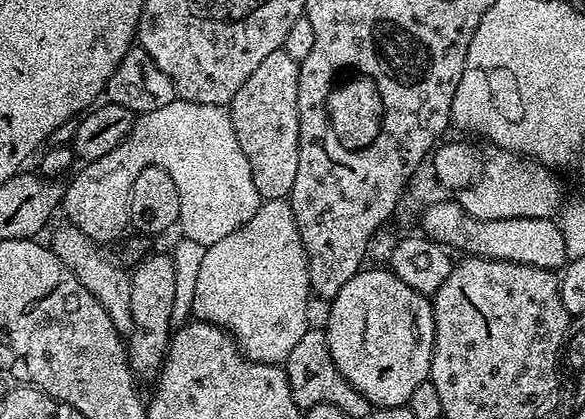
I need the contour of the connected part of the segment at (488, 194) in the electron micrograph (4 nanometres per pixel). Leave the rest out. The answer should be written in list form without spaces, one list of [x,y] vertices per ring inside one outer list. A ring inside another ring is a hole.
[[[500,150],[491,155],[481,167],[481,174],[470,187],[458,192],[457,202],[473,217],[481,221],[498,219],[545,219],[554,216],[559,207],[559,179],[554,170],[544,163]]]

